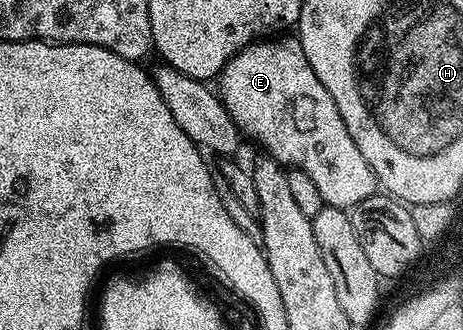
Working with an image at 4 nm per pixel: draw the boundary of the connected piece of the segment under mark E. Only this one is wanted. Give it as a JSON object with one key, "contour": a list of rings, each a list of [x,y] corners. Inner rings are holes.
{"contour":[[[266,38],[241,48],[222,67],[216,80],[217,95],[243,137],[251,136],[256,143],[263,144],[265,151],[272,154],[279,164],[305,172],[312,182],[316,182],[323,205],[349,210],[364,198],[375,195],[374,171],[368,166],[364,154],[360,154],[356,142],[352,142],[352,134],[348,134],[340,110],[336,110],[332,94],[328,94],[320,78],[316,78],[302,43],[297,38],[282,39],[286,38]]]}

